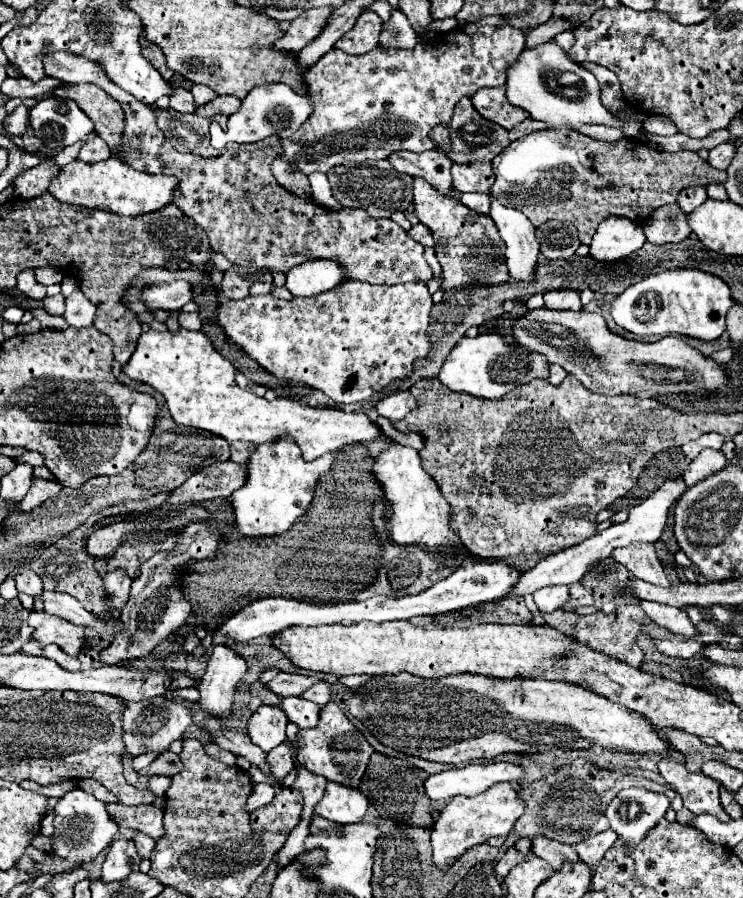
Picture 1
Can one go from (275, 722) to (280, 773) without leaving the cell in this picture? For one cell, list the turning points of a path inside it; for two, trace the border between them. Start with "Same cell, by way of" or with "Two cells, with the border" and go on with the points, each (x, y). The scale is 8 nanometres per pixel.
Two cells, with the border (267, 753), (269, 753), (273, 748), (275, 748), (276, 745), (282, 744), (283, 742), (287, 741)

